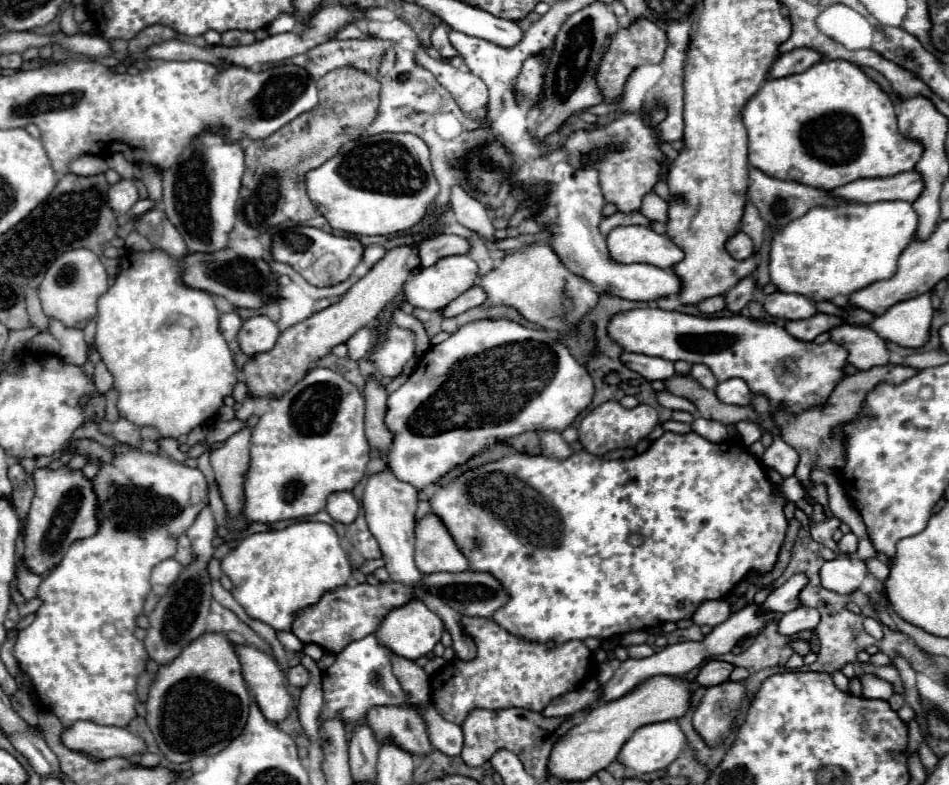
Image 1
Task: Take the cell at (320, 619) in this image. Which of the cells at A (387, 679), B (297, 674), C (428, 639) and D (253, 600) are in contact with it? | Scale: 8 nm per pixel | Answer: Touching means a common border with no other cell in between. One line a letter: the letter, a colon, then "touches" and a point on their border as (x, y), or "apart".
A: touches (355, 640)
B: apart
C: touches (391, 610)
D: touches (317, 602)

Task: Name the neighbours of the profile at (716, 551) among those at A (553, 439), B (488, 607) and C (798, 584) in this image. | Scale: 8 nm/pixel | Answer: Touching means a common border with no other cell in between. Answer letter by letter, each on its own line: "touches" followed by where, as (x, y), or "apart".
A: touches (557, 458)
B: touches (501, 585)
C: apart

